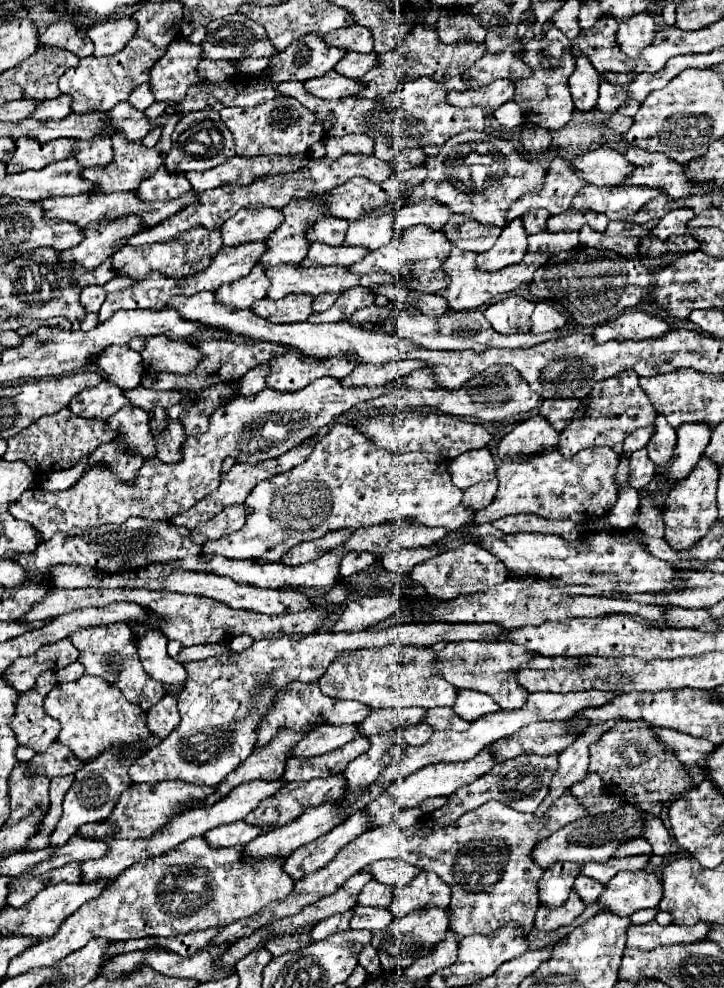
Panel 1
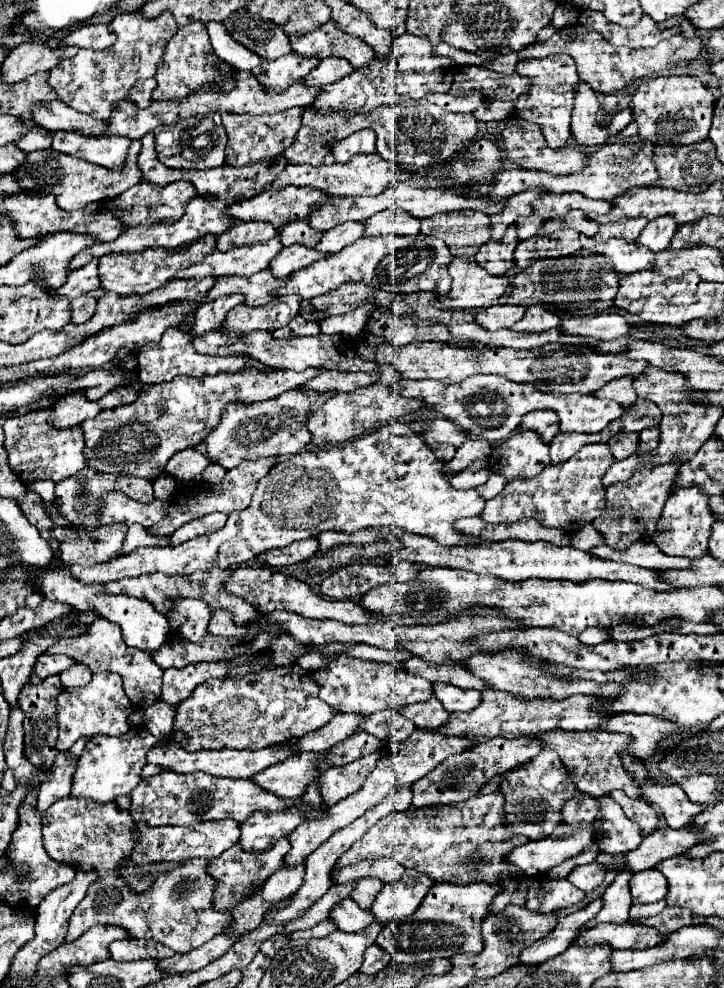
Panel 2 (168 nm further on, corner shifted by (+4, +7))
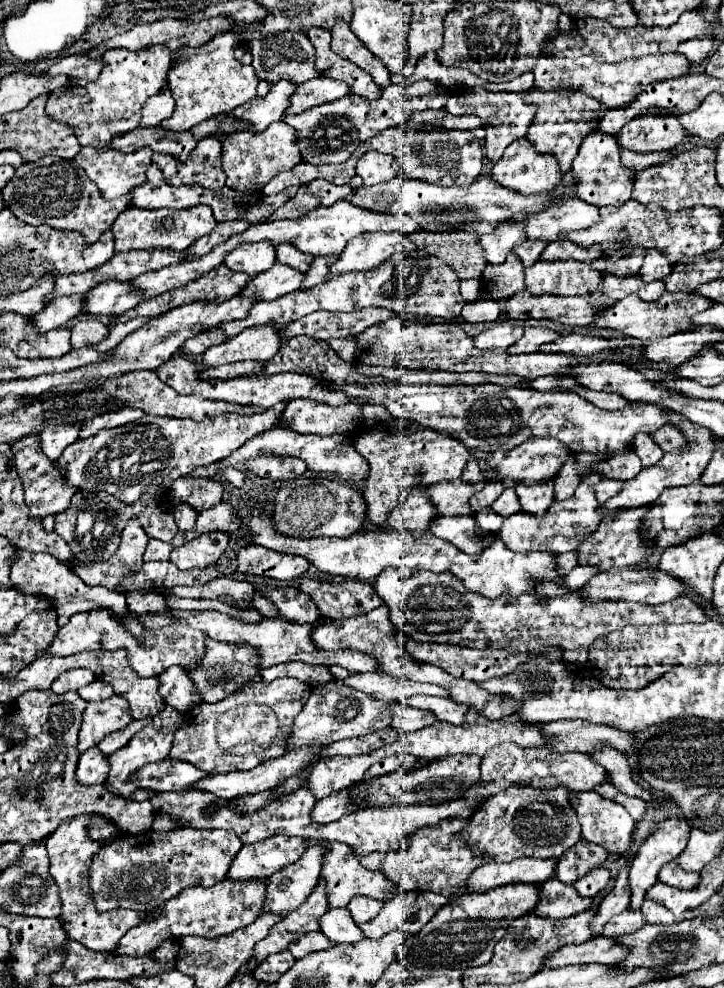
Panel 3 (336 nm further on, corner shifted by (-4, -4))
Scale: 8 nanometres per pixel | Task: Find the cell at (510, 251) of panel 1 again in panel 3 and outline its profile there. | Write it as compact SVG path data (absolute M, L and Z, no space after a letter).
M511 252L505 260L505 264L489 264L483 272L483 282L487 284L487 292L491 298L501 300L501 298L511 298L513 294L525 290L523 282L523 266L519 264L519 258Z

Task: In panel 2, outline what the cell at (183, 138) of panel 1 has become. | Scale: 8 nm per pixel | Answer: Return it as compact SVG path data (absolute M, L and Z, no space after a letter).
M207 113L189 117L185 121L177 121L175 125L167 125L155 131L155 149L159 161L173 169L211 169L225 163L225 147L227 133L221 125L219 113Z

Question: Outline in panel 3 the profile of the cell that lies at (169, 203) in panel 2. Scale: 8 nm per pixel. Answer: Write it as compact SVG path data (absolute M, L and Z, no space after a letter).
M195 206L179 212L171 212L169 208L163 210L143 210L143 208L127 208L119 214L119 220L113 224L115 236L115 254L129 252L129 250L187 250L197 238L205 236L217 226L215 218L211 216L211 208Z

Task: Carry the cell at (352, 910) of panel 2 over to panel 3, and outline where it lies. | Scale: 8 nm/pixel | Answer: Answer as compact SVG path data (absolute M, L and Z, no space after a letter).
M333 908L319 920L321 932L335 944L341 942L359 942L363 940L363 934L359 932L359 926L351 920L351 914L347 908Z

